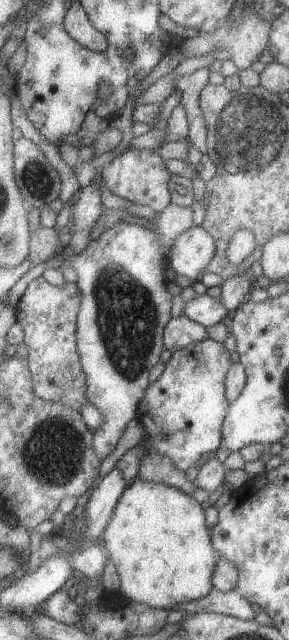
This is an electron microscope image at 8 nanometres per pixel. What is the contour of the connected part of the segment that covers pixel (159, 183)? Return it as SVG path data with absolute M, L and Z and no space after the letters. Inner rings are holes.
M132 149L105 165L102 168L102 176L113 194L134 204L148 206L159 213L172 204L172 174L164 168L164 161L157 153L154 154L152 149Z

